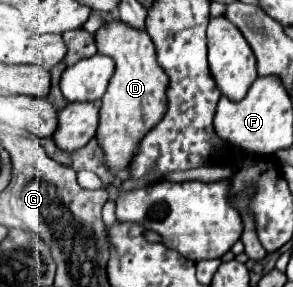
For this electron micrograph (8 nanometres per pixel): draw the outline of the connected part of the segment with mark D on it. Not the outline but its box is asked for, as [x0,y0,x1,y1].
[96,22,170,170]

